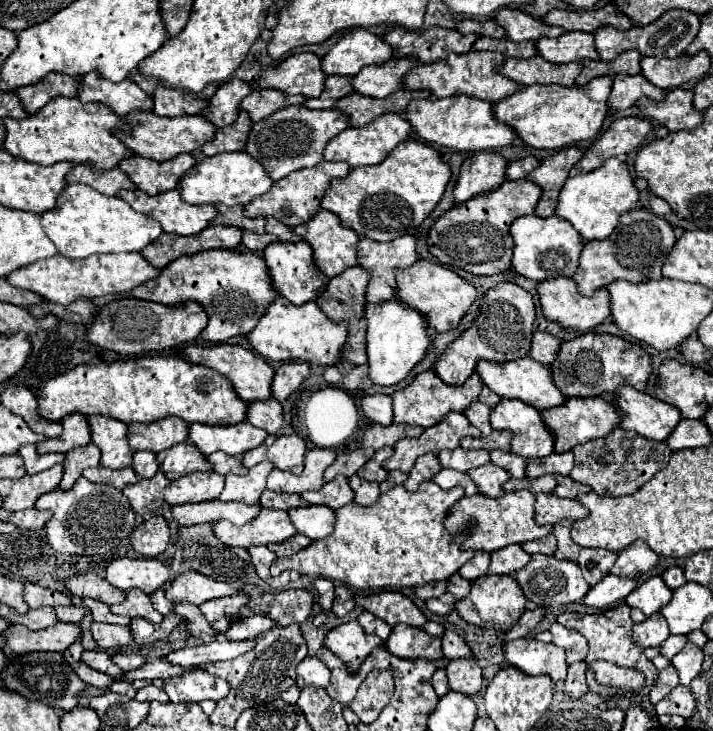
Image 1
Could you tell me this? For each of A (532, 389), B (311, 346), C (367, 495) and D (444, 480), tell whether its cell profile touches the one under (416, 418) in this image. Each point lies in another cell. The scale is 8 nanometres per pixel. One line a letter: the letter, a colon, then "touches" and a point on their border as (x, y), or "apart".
A: touches (479, 378)
B: apart
C: apart
D: apart

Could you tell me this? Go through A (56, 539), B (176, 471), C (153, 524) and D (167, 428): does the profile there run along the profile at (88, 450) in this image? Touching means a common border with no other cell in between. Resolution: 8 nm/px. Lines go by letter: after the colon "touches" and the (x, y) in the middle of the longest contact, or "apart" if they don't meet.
A: touches (72, 485)
B: apart
C: apart
D: apart

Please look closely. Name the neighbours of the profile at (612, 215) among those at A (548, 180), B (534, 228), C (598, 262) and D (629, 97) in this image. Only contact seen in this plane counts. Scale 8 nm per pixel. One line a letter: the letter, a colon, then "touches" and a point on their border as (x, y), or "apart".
A: touches (558, 194)
B: touches (572, 227)
C: touches (615, 227)
D: apart

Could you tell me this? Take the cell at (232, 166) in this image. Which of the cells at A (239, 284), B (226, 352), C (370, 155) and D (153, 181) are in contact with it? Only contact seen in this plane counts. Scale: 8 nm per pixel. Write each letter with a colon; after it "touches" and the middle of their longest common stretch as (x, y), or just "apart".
A: apart
B: apart
C: apart
D: touches (184, 174)

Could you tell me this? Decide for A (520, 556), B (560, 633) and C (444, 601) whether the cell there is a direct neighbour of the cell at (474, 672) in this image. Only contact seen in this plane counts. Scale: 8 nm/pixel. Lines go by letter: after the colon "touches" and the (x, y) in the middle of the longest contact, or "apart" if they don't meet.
A: apart
B: apart
C: apart

